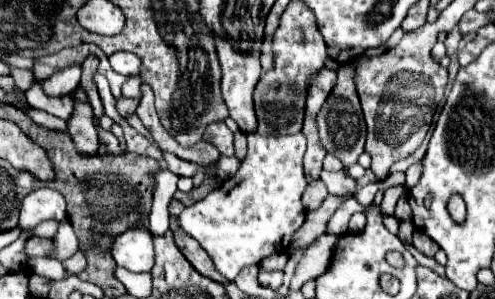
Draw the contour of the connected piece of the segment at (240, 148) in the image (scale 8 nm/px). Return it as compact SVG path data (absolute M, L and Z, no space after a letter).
M237 131L237 133L235 133L235 157L237 157L239 161L243 161L243 159L245 159L245 155L247 155L247 141L245 141L245 133Z

